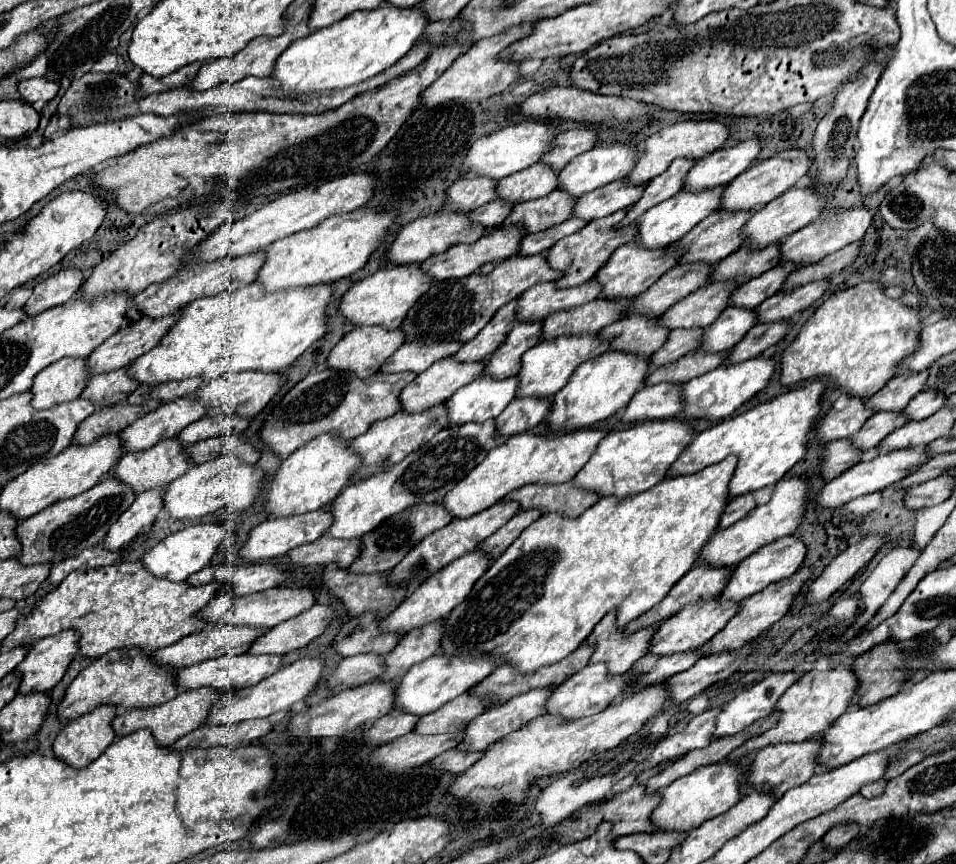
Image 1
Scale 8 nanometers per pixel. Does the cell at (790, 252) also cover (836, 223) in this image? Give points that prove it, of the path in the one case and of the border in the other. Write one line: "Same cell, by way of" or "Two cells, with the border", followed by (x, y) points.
Same cell, by way of (831, 228)

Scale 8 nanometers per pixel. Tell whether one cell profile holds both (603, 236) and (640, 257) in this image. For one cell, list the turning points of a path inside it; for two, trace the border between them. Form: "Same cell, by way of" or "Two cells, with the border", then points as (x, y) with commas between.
Two cells, with the border (592, 280), (595, 277), (596, 271), (607, 262), (611, 254), (619, 246), (624, 246), (634, 241)

